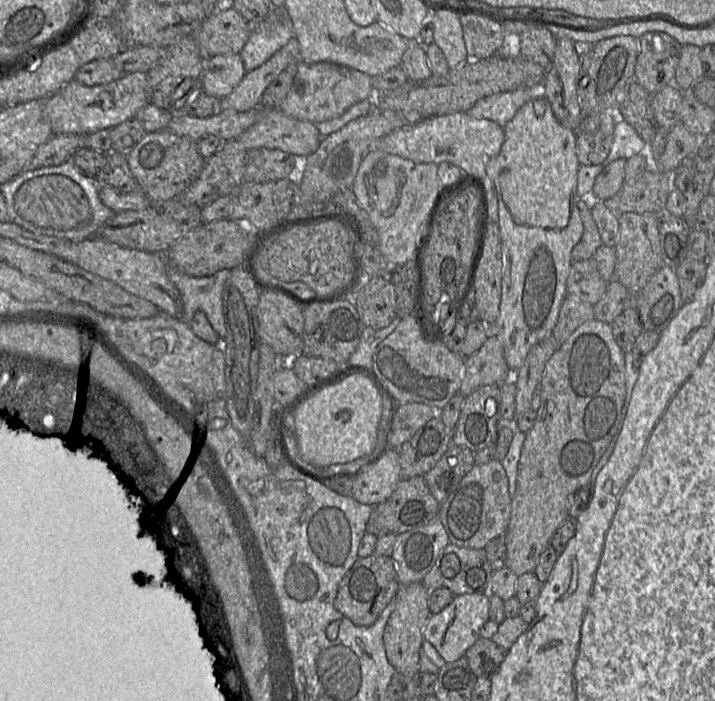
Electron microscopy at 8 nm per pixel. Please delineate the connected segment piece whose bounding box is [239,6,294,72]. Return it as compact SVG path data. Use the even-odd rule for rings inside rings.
M284 6L283 9L273 8L270 16L259 27L252 27L250 38L239 53L246 72L260 67L292 37L293 25Z

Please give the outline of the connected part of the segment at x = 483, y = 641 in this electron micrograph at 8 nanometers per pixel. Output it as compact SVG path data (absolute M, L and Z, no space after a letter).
M479 638L466 652L469 666L477 677L491 677L505 655L505 650L486 638Z

